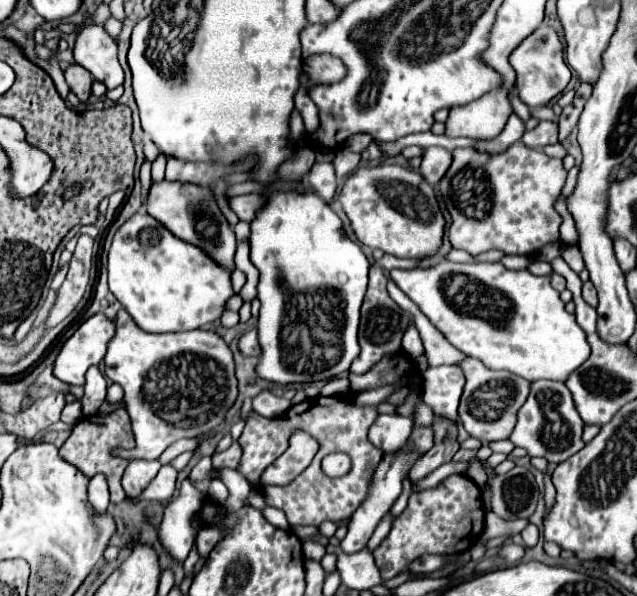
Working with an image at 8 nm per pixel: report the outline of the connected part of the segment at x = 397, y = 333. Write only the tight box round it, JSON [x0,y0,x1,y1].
[350,269,408,373]

